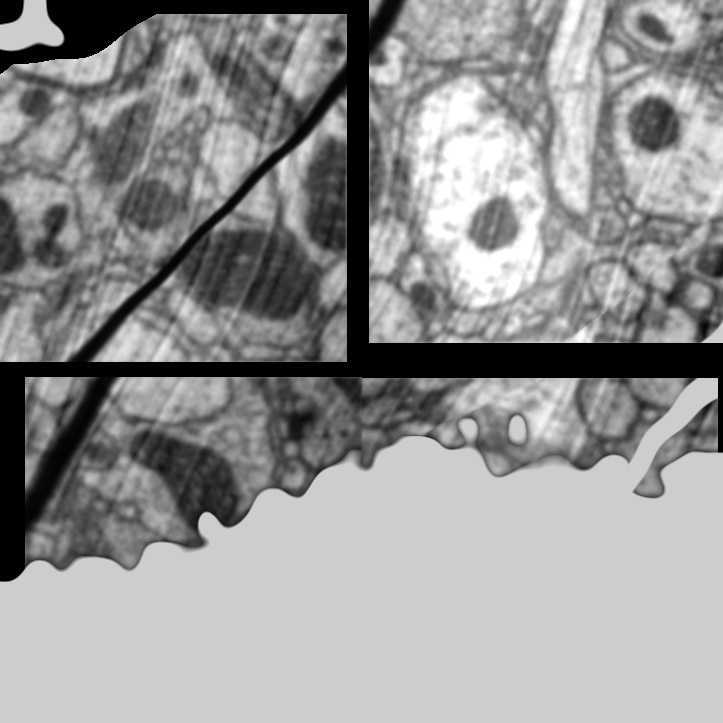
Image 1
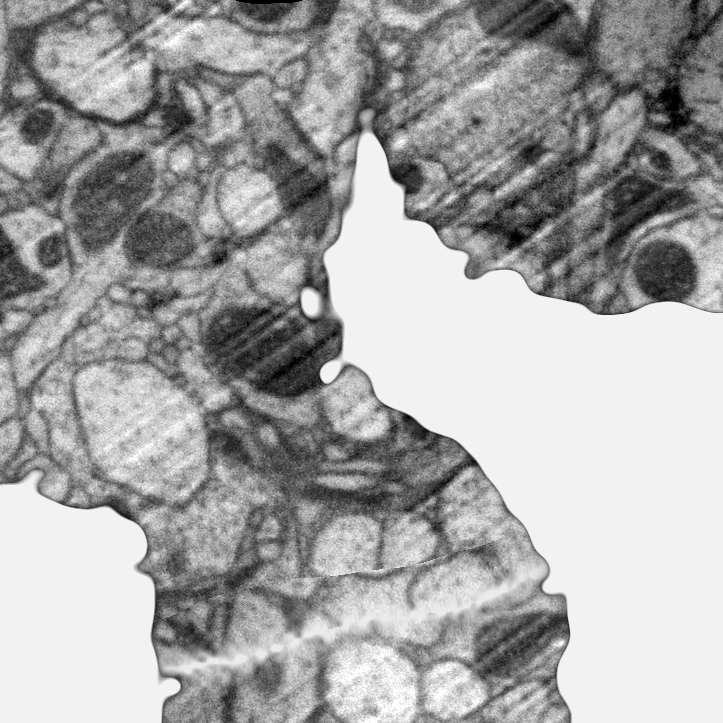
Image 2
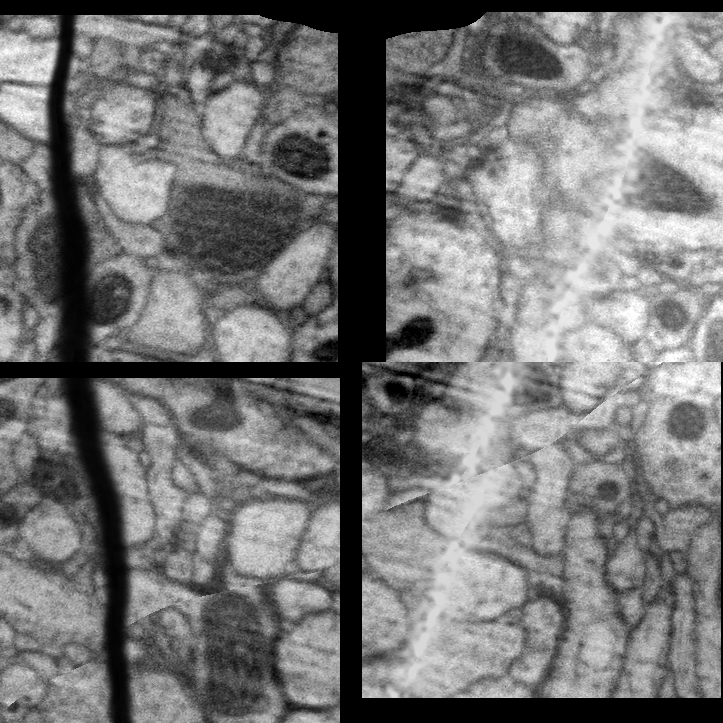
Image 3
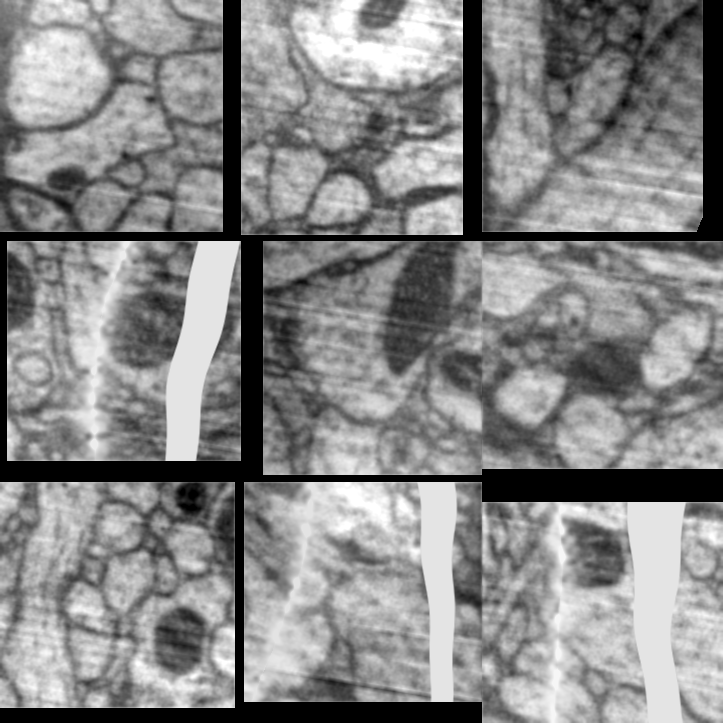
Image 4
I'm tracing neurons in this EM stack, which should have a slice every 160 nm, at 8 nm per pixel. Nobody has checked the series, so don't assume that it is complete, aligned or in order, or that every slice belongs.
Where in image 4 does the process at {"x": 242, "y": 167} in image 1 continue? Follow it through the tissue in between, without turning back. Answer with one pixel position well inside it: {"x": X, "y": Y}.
{"x": 503, "y": 285}

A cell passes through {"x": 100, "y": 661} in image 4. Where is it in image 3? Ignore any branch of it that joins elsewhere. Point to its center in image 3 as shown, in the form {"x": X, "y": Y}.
{"x": 549, "y": 430}

